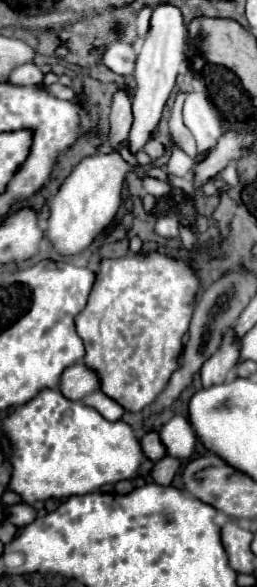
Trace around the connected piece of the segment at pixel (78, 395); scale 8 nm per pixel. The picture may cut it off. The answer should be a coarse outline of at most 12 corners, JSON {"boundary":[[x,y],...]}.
{"boundary":[[81,361],[63,371],[59,391],[71,401],[101,393]]}

